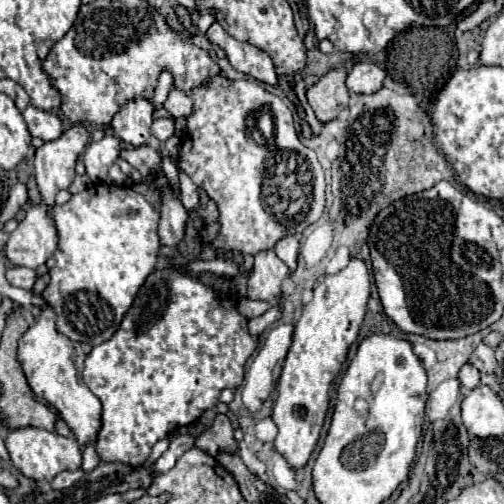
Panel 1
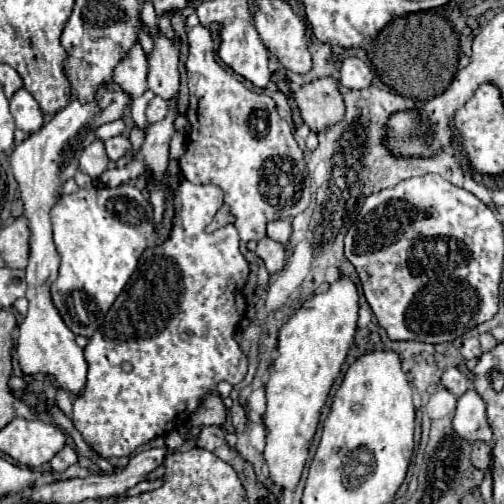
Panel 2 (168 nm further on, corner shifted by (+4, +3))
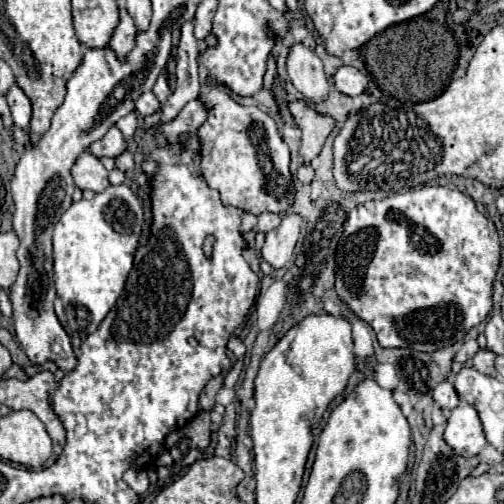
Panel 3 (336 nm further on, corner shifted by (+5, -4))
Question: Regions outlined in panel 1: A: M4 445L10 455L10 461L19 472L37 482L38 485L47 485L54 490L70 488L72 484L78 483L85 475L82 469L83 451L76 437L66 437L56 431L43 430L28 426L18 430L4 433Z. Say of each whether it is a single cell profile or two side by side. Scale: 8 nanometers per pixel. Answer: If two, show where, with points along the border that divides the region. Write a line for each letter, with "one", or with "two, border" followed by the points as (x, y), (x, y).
A: two, border (81, 467), (64, 469), (46, 484)

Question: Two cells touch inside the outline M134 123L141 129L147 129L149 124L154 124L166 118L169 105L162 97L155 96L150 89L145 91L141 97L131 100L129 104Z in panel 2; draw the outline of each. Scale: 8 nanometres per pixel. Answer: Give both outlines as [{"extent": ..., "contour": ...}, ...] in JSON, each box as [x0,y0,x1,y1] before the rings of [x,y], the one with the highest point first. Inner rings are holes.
[{"extent":[129,89,154,129],"contour":[[[148,89],[141,97],[131,100],[131,104],[129,104],[132,112],[132,119],[134,119],[134,123],[141,129],[147,129],[149,127],[146,120],[146,108],[148,104],[150,104],[151,98],[154,96],[154,92]]]},{"extent":[146,96,169,124],"contour":[[[154,96],[146,108],[146,120],[148,124],[154,124],[166,118],[169,105],[162,97]]]}]

